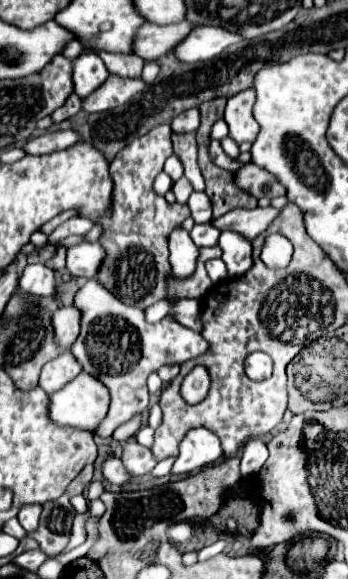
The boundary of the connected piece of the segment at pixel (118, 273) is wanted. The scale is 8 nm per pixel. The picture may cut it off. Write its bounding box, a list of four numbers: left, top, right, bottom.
[98,125,222,309]

